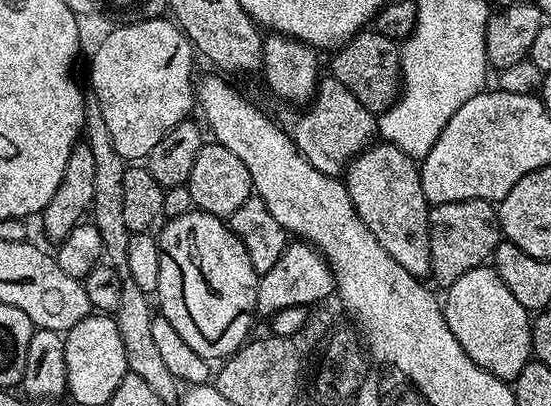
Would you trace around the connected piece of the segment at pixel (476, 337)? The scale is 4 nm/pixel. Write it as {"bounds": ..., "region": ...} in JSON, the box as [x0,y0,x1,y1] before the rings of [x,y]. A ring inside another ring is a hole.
{"bounds":[441,264,533,380],"region":[[[484,264],[465,272],[465,276],[461,276],[461,280],[446,287],[445,294],[447,294],[447,299],[444,297],[441,305],[445,320],[449,324],[449,332],[453,332],[457,344],[461,344],[461,348],[465,348],[469,360],[473,360],[473,364],[477,364],[493,376],[504,380],[515,379],[521,372],[521,368],[525,368],[525,364],[532,361],[533,358],[531,353],[532,315],[524,306],[517,304],[513,292],[509,292],[509,288],[505,288],[505,280],[501,280],[501,276],[494,268]]]}

